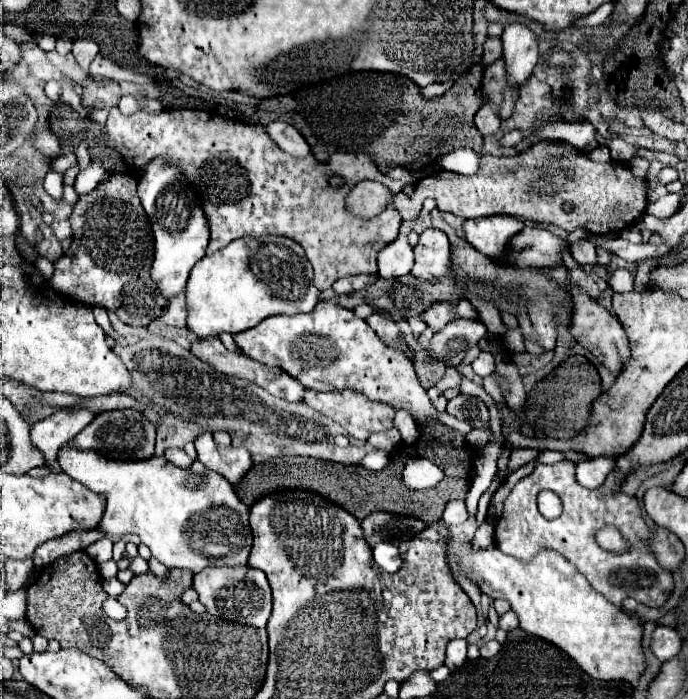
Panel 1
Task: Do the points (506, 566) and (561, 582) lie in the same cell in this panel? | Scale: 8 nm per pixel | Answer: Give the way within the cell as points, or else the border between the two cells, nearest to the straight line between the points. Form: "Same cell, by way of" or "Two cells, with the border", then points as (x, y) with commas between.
Same cell, by way of (536, 582)

